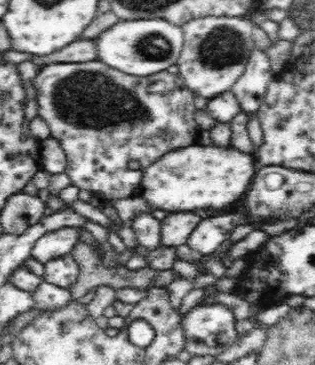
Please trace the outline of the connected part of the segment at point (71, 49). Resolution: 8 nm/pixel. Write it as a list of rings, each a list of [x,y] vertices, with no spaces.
[[[75,39],[47,55],[31,55],[29,59],[38,69],[49,63],[83,63],[95,60],[95,48],[93,47],[92,40]]]

